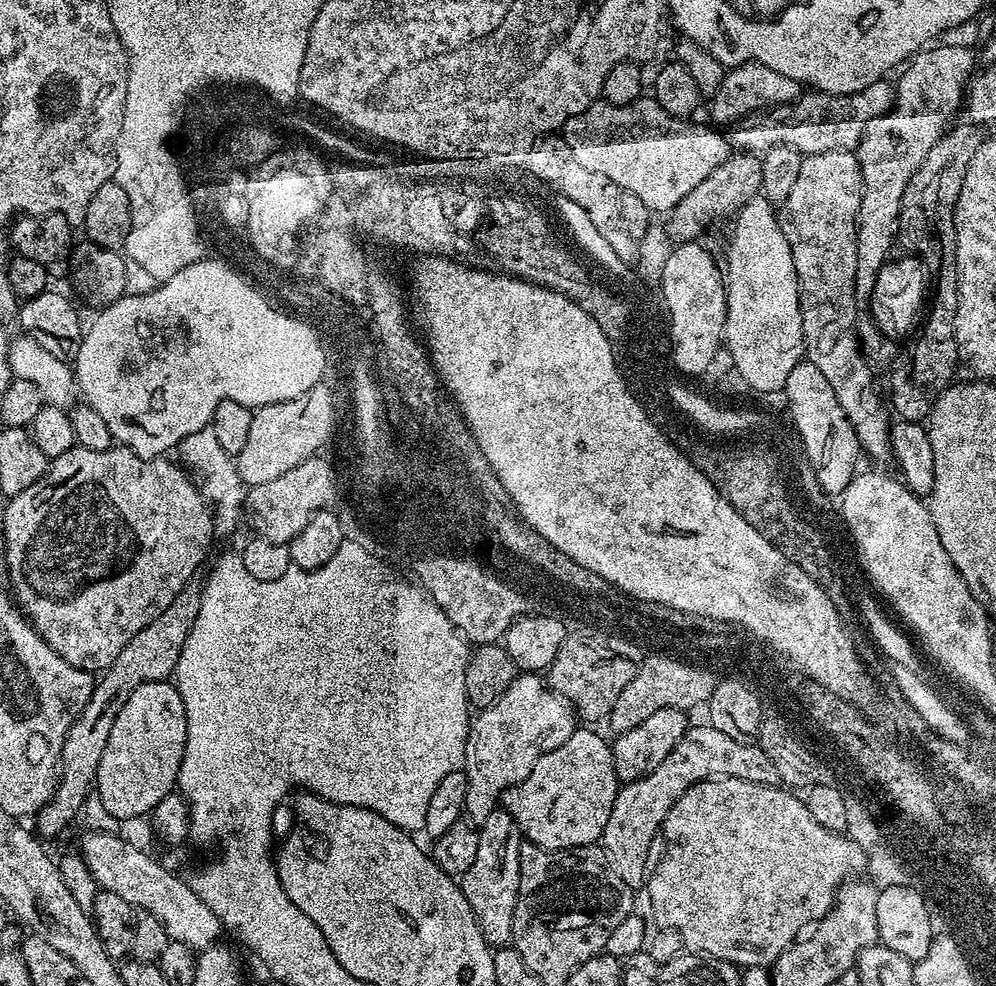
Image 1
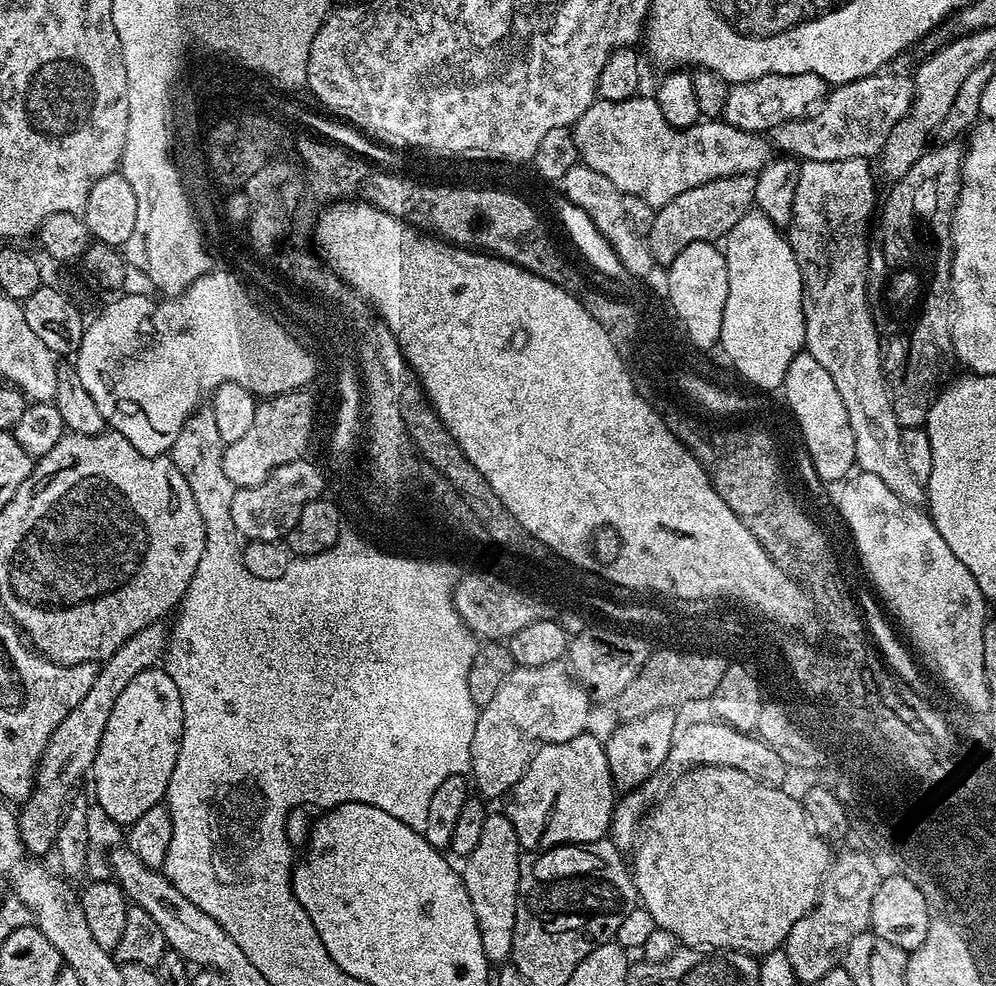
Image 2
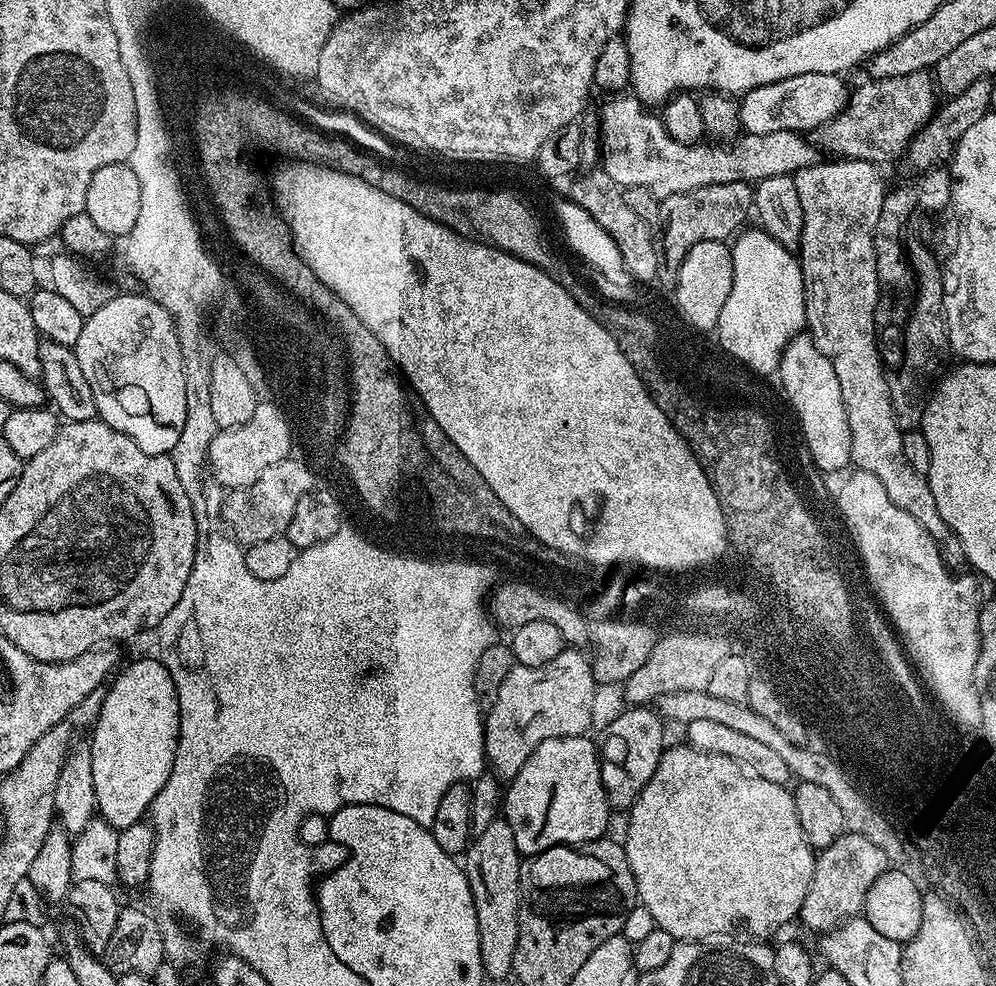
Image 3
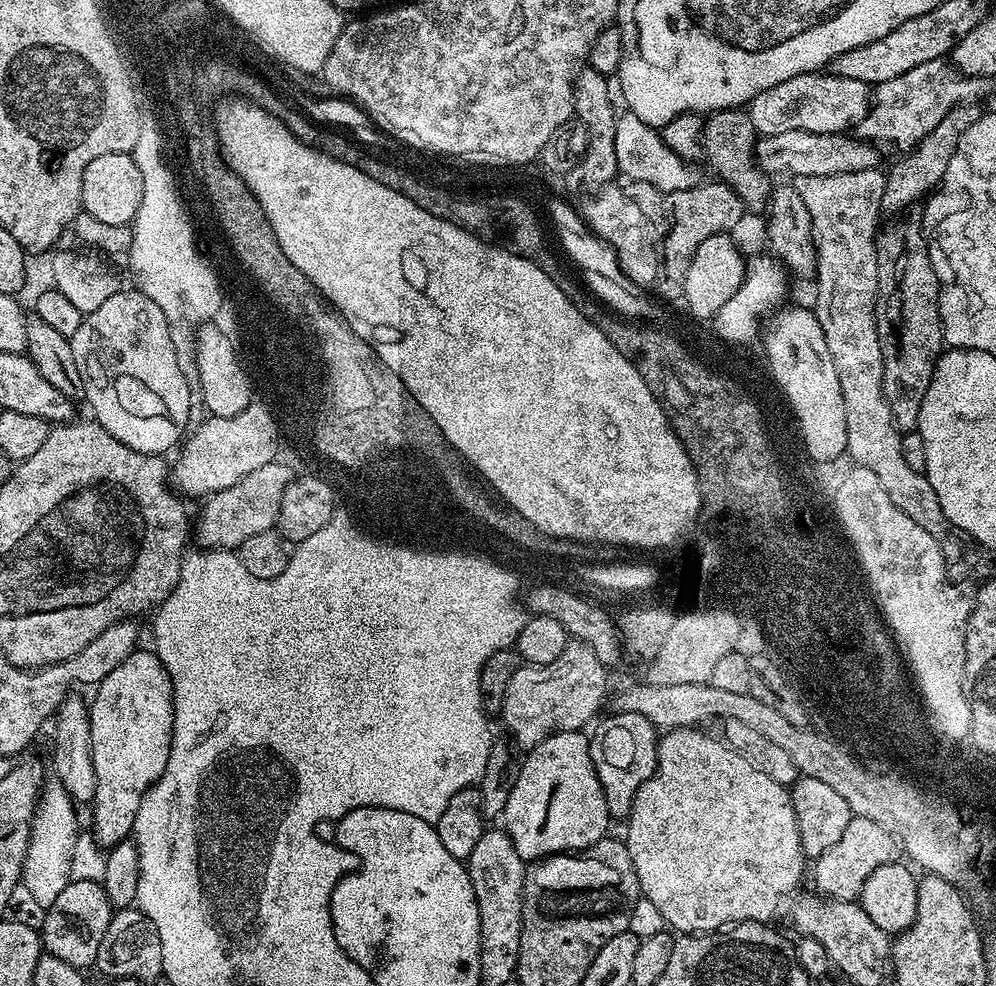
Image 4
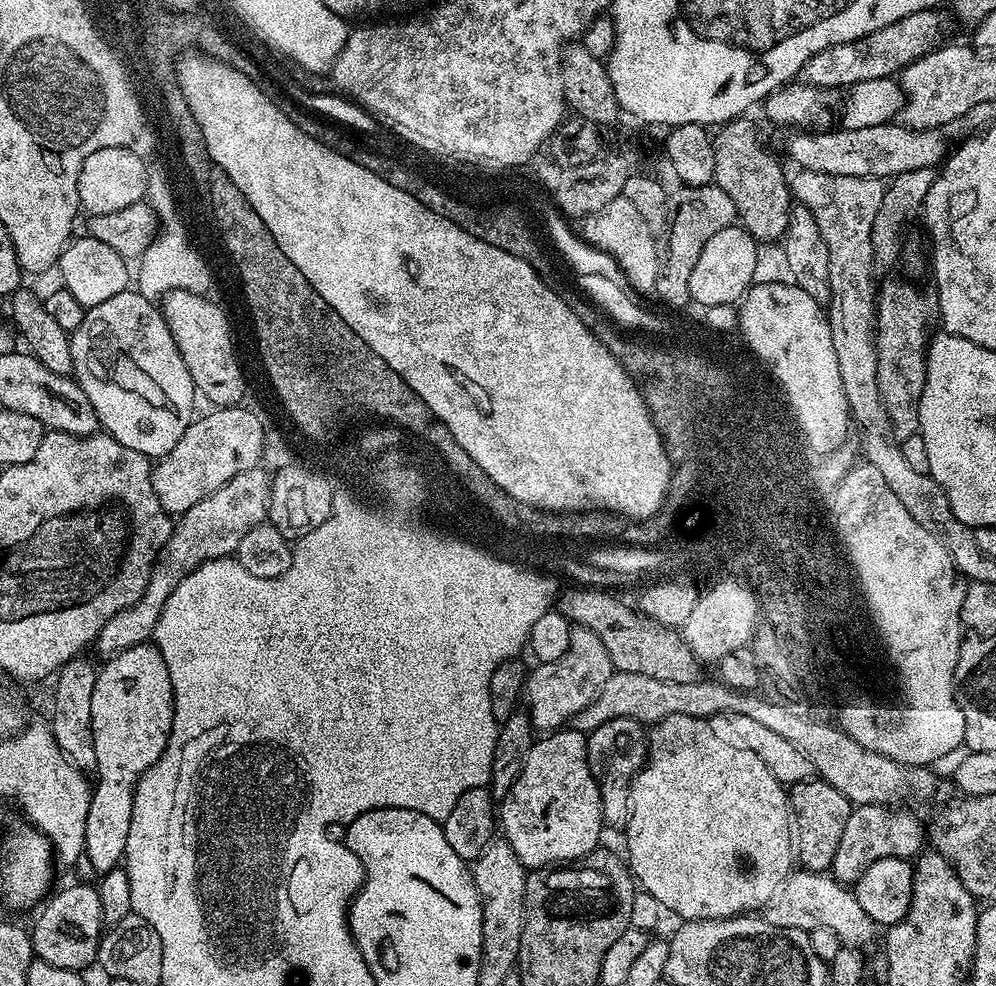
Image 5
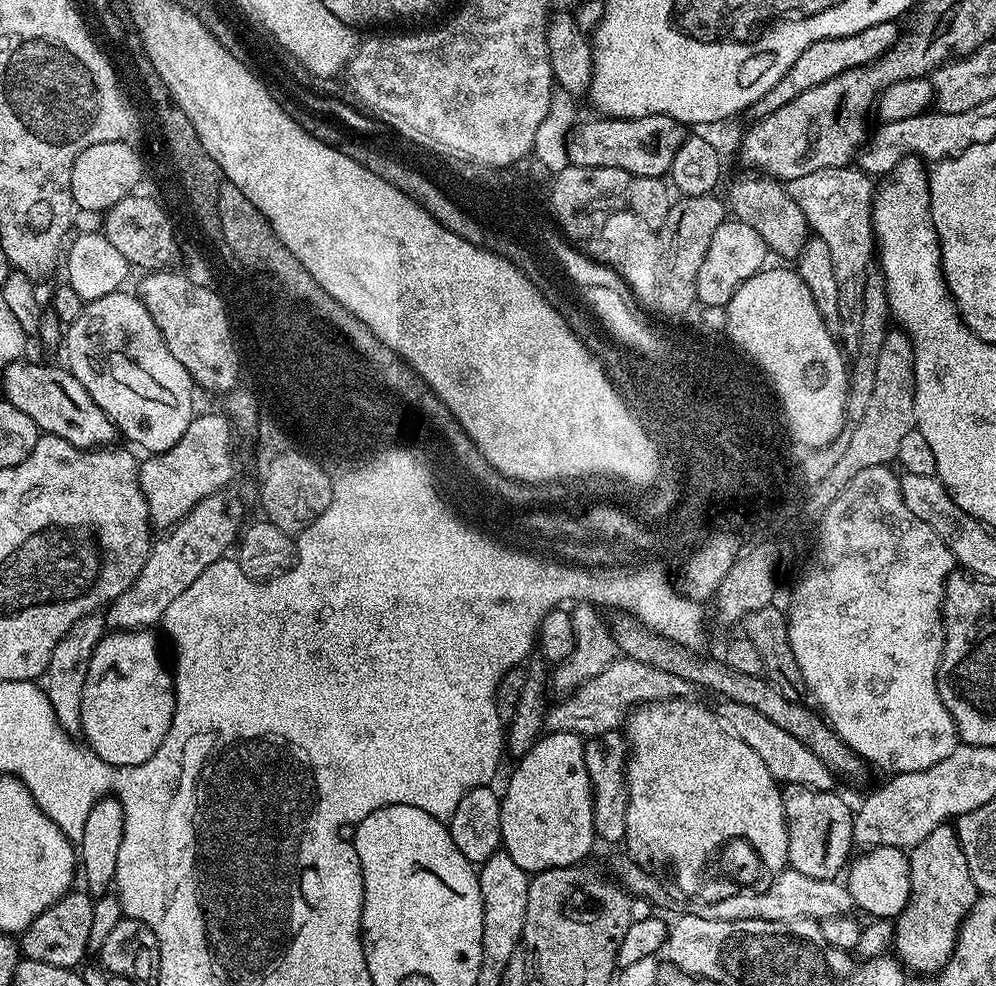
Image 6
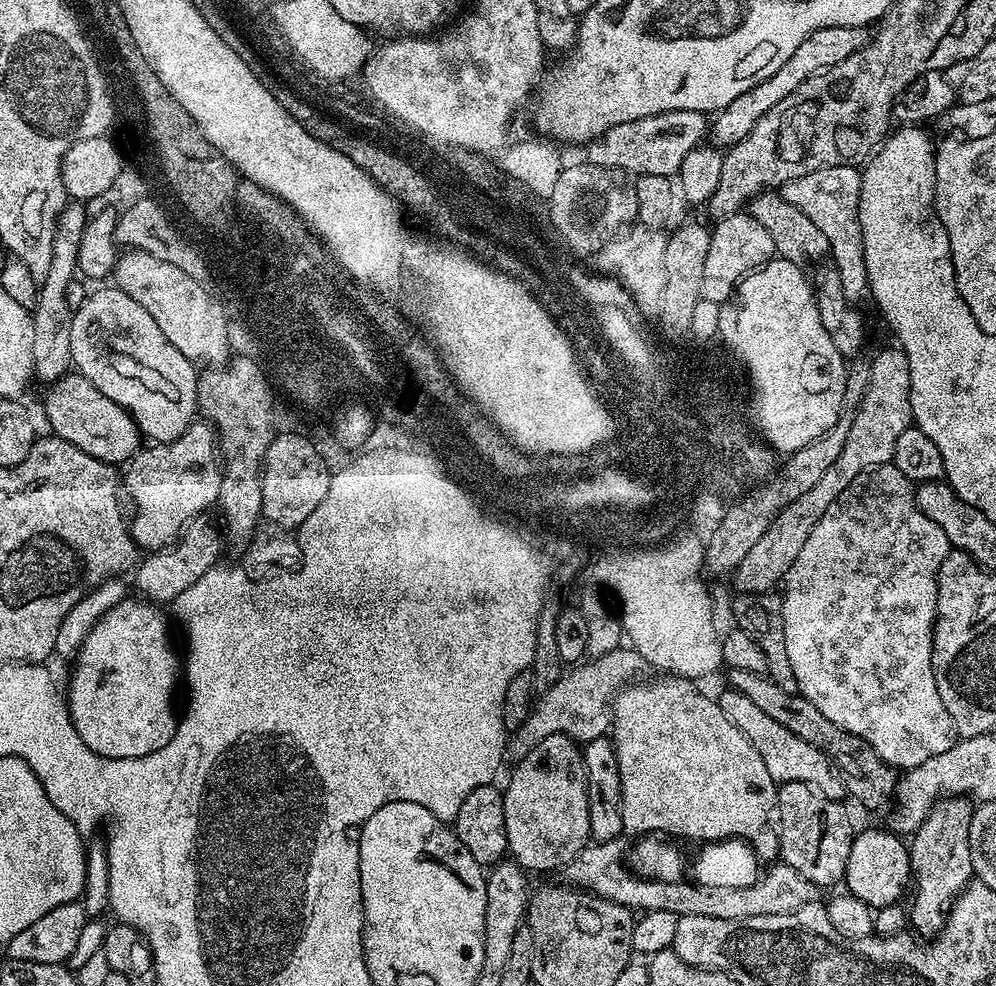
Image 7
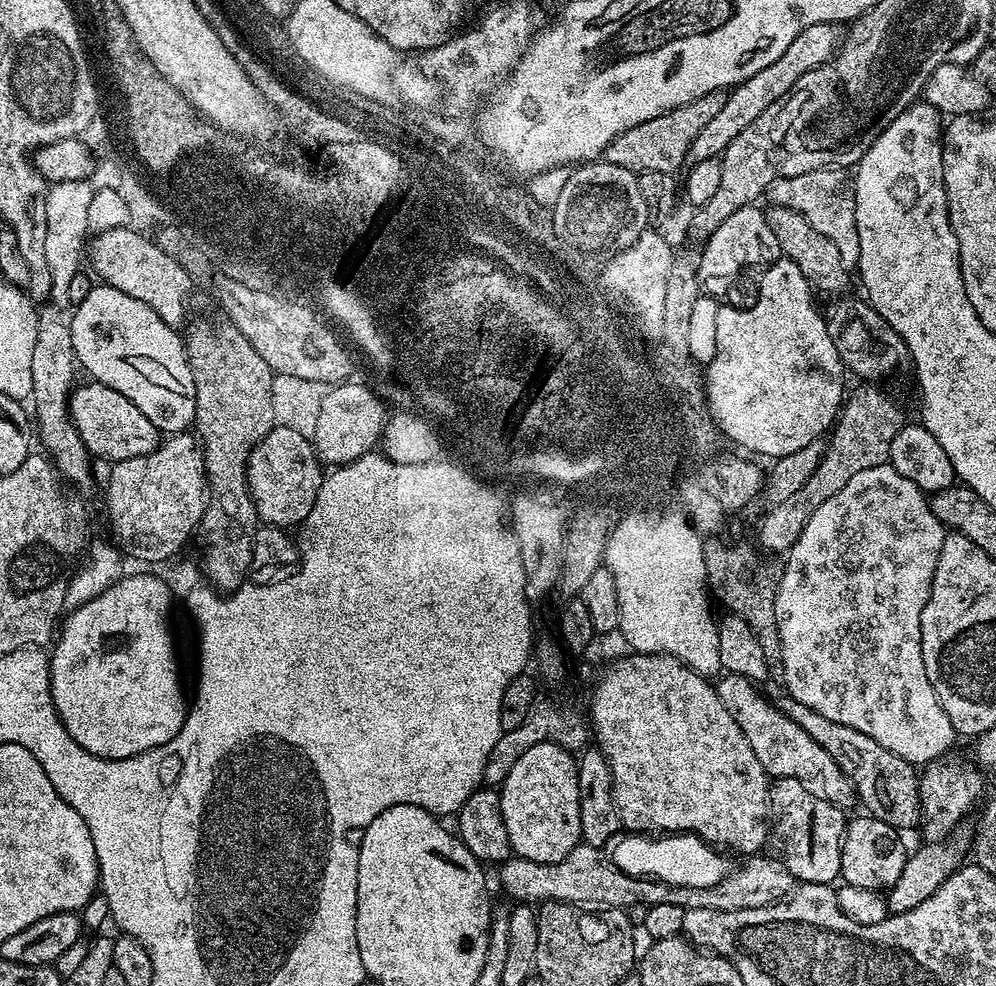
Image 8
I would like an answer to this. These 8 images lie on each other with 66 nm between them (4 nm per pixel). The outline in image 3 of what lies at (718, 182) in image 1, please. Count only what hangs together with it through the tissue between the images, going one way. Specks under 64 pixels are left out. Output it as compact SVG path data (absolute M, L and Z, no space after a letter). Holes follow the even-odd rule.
M739 180L702 186L698 190L663 197L666 219L662 224L664 237L659 237L658 240L662 261L659 279L665 280L669 286L675 285L676 275L686 254L690 254L690 249L698 246L698 242L735 237L745 227L744 219L748 212L750 216L753 211L753 189L751 183Z

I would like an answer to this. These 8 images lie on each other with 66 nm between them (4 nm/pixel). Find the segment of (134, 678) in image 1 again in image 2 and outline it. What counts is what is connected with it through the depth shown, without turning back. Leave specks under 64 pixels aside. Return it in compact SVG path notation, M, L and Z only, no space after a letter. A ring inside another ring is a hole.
M157 622L138 630L108 660L99 665L94 686L58 722L58 730L50 738L46 750L40 755L40 764L36 768L36 783L32 785L32 794L23 801L19 809L18 819L20 821L20 837L25 849L33 857L43 857L43 852L53 851L56 839L58 838L59 827L64 822L65 812L70 805L70 797L74 790L72 787L79 782L80 776L87 777L92 770L92 763L100 749L102 734L106 734L106 722L110 722L110 710L114 710L114 702L118 702L118 694L126 690L134 678L134 674L142 674L142 670L155 668L165 659L168 650L169 629L163 623Z

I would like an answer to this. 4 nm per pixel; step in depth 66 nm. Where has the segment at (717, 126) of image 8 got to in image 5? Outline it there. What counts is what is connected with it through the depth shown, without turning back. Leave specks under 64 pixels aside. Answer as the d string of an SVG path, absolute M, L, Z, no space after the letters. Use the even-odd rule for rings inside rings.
M939 9L915 11L914 14L906 15L860 39L828 47L804 63L800 68L799 79L821 90L840 85L842 88L849 88L858 82L873 81L874 78L889 79L937 47L940 33L946 28L941 14Z

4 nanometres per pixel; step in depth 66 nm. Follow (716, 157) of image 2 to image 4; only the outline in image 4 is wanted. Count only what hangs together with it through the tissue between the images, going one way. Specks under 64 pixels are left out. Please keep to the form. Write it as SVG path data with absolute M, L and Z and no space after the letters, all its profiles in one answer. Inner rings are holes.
M624 110L616 117L614 130L614 154L618 158L618 172L621 177L638 182L650 182L664 193L695 188L698 183L696 172L689 161L666 146L663 135L657 129L642 122L634 113ZM786 130L786 134L760 136L755 146L755 161L772 178L777 176L813 176L814 174L850 174L877 167L877 145L852 134L814 134L806 130Z

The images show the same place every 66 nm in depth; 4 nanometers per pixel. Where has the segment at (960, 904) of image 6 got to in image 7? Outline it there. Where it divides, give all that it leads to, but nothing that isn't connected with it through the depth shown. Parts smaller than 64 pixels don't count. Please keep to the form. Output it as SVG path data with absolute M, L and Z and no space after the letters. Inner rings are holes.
M937 799L920 829L911 837L908 857L912 859L916 897L912 900L912 908L910 904L910 928L917 937L939 936L945 920L948 919L948 911L951 910L952 903L973 879L968 841L973 811L973 805L967 799Z

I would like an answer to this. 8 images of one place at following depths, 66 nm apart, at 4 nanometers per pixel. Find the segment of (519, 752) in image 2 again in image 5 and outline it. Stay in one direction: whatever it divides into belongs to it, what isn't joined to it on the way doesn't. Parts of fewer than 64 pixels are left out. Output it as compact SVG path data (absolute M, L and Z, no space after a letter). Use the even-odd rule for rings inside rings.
M573 627L570 638L570 650L558 658L558 662L549 664L536 664L527 673L526 687L522 696L528 705L526 711L532 720L533 729L547 734L553 730L560 730L577 716L606 686L608 679L612 677L613 667L610 656L606 654L606 648L589 628Z

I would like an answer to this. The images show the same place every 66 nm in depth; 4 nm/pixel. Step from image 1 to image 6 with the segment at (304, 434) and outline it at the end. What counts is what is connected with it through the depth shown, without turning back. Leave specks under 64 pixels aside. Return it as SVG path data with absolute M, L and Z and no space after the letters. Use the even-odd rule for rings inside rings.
M204 412L193 415L186 434L165 452L157 452L140 464L140 485L148 503L148 519L157 529L176 525L202 498L227 489L232 475L238 472L234 455L234 424L227 415Z

